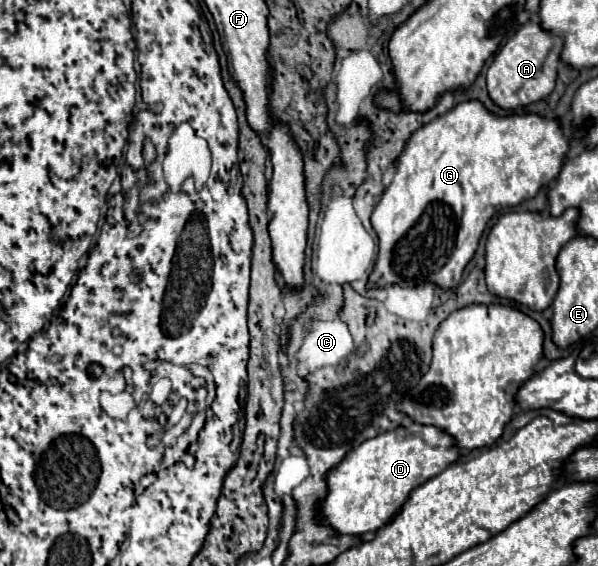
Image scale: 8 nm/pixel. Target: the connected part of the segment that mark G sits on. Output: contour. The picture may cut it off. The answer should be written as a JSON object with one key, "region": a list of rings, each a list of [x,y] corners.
{"region":[[[480,101],[458,103],[446,115],[420,127],[406,141],[394,179],[372,211],[370,221],[378,235],[378,259],[366,287],[384,287],[390,283],[402,287],[424,283],[434,283],[440,289],[456,287],[492,215],[532,199],[540,187],[556,179],[568,149],[570,141],[556,119],[538,115],[496,117]]]}

